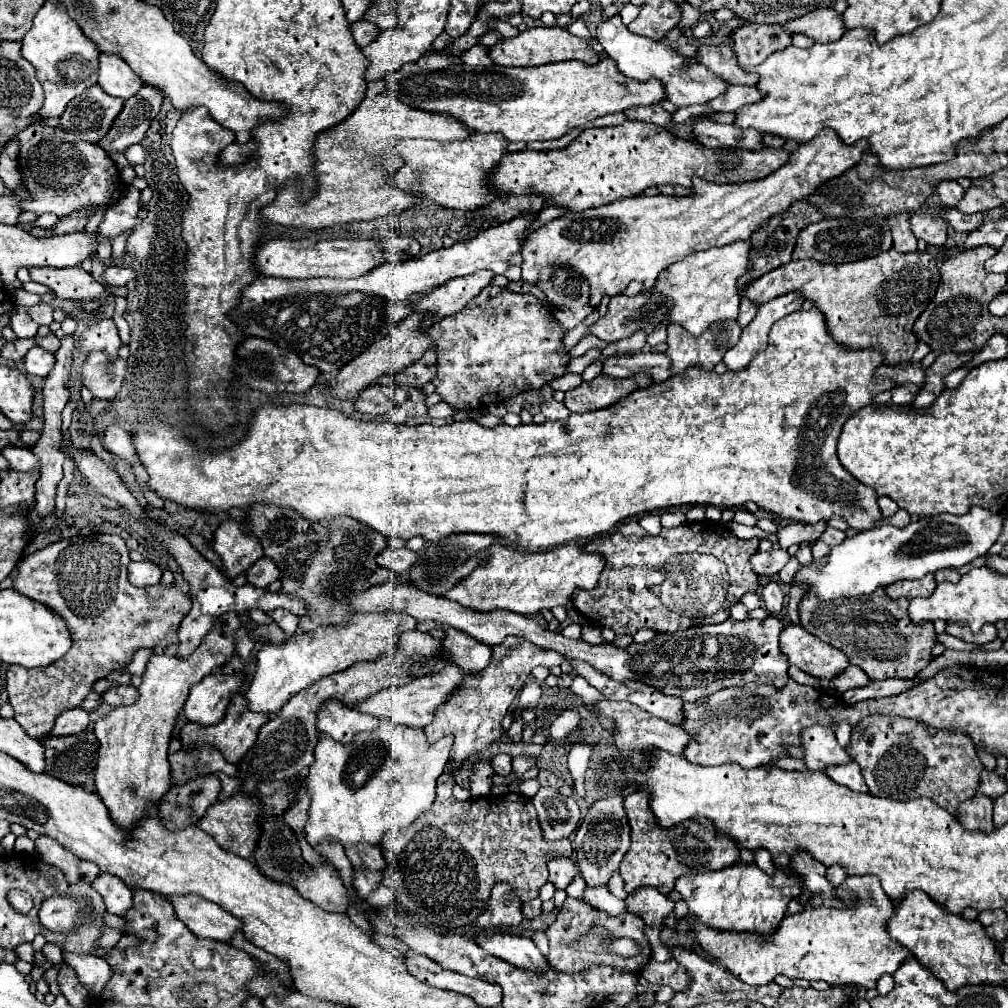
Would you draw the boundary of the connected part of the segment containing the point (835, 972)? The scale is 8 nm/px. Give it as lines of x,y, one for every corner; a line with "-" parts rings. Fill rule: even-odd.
849,876
843,888
853,890
855,894
867,894
871,898
865,900
861,896
853,908
843,910
825,906
817,906
813,910
805,908
801,914
785,916
773,936
755,936
751,932
713,932
713,928
697,924
693,914
687,914
683,920
677,920
675,946
693,950
693,942
687,936
693,930
693,940
697,940
721,968
751,986
769,984
777,974
783,974
791,980
825,980
831,986
849,982
863,988
875,988
881,974
893,974
911,954
887,936
885,920
893,914
893,902
885,896
877,876

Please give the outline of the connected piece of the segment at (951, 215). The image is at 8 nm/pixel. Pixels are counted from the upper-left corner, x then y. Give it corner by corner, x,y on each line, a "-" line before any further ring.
947,208
945,216
943,216
953,228
955,232
973,232
975,228
979,228
983,224
983,214
961,214
957,208

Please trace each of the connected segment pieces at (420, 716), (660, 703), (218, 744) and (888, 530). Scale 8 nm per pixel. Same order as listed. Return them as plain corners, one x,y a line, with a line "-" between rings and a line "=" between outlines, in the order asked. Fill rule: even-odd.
449,664
445,666
441,672
433,674
433,676
423,676
423,678
417,678
413,680
411,684
407,686
401,686
401,688
383,688
381,692
365,698
361,704
353,704
353,710
359,710
359,712
365,712
365,714
371,714
371,716
385,716
385,718
391,718
399,724
405,724
405,726
427,726
431,720
433,720
433,712
439,704
443,704
451,692
455,692
455,688
459,686
459,682
465,678
465,670
461,670
459,666
455,664
=
583,664
583,678
595,686
601,694
605,694
605,698
611,700
627,700
647,712
651,712
653,716
659,716
667,722
673,724
683,724
685,714
683,714
683,702
675,696
665,696
659,690
641,684
641,682
615,682
611,680
607,674
593,670
589,664
=
237,694
231,704
227,706
227,714
225,718
215,724
215,726
201,726
201,724
185,724
181,730
181,742
183,748
193,748
195,742
209,742
213,748
217,748
227,762
239,762
243,758
243,754
255,744
259,728
269,720
269,716
261,714
261,712
249,712
249,708
245,708
245,698
243,694
=
973,506
963,516
937,514
919,518
905,528
885,524
847,538
843,544
835,546
825,560
801,566
795,582
807,582
811,586
807,594
817,594
821,600
863,596
879,586
889,586
899,580
921,580
925,574
933,574
937,570
961,568
971,560
985,556
997,542
1001,528
1003,516
979,506

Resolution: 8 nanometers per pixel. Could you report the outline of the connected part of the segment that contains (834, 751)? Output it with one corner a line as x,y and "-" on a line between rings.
815,724
811,728
801,730
801,744
805,754
803,762
809,770
825,770
827,766
849,762
849,754
839,746
833,728

